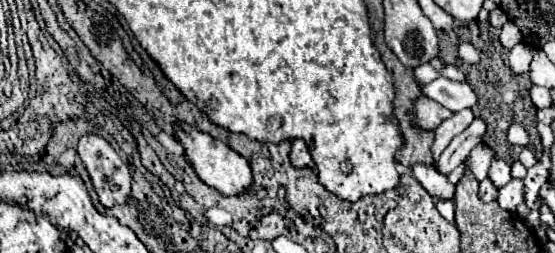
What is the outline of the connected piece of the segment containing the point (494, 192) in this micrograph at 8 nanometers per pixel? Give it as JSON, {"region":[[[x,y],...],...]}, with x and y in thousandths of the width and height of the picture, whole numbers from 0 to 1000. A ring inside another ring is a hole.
{"region":[[[872,708],[872,715],[865,723],[865,763],[861,763],[861,771],[865,771],[865,787],[876,794],[876,802],[879,802],[879,794],[894,794],[894,787],[897,787],[897,747],[886,731],[883,708]]]}

